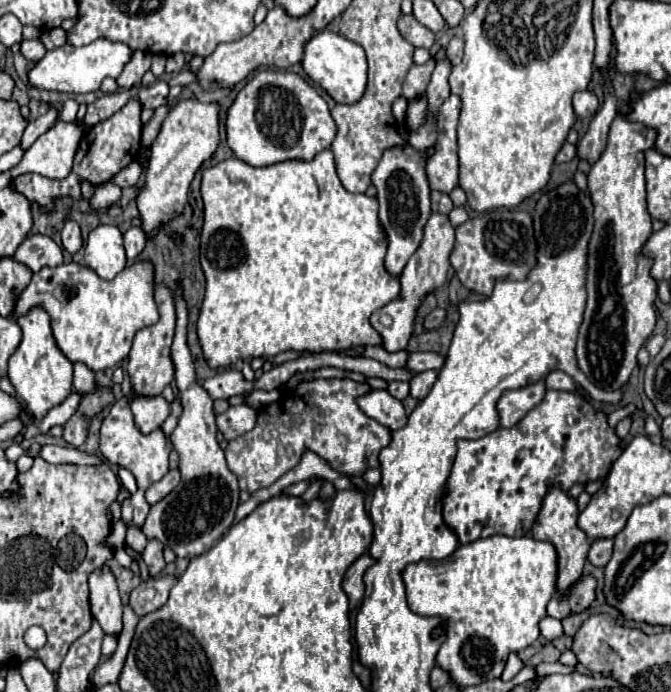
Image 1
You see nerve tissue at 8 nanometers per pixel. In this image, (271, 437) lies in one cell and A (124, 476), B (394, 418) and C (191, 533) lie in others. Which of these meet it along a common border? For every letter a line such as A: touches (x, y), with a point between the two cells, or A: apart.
A: apart
B: touches (367, 414)
C: touches (231, 470)

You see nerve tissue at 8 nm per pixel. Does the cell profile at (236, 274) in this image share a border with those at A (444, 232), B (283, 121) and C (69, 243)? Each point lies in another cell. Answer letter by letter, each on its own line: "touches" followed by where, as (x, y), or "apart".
A: touches (380, 308)
B: touches (279, 162)
C: apart

